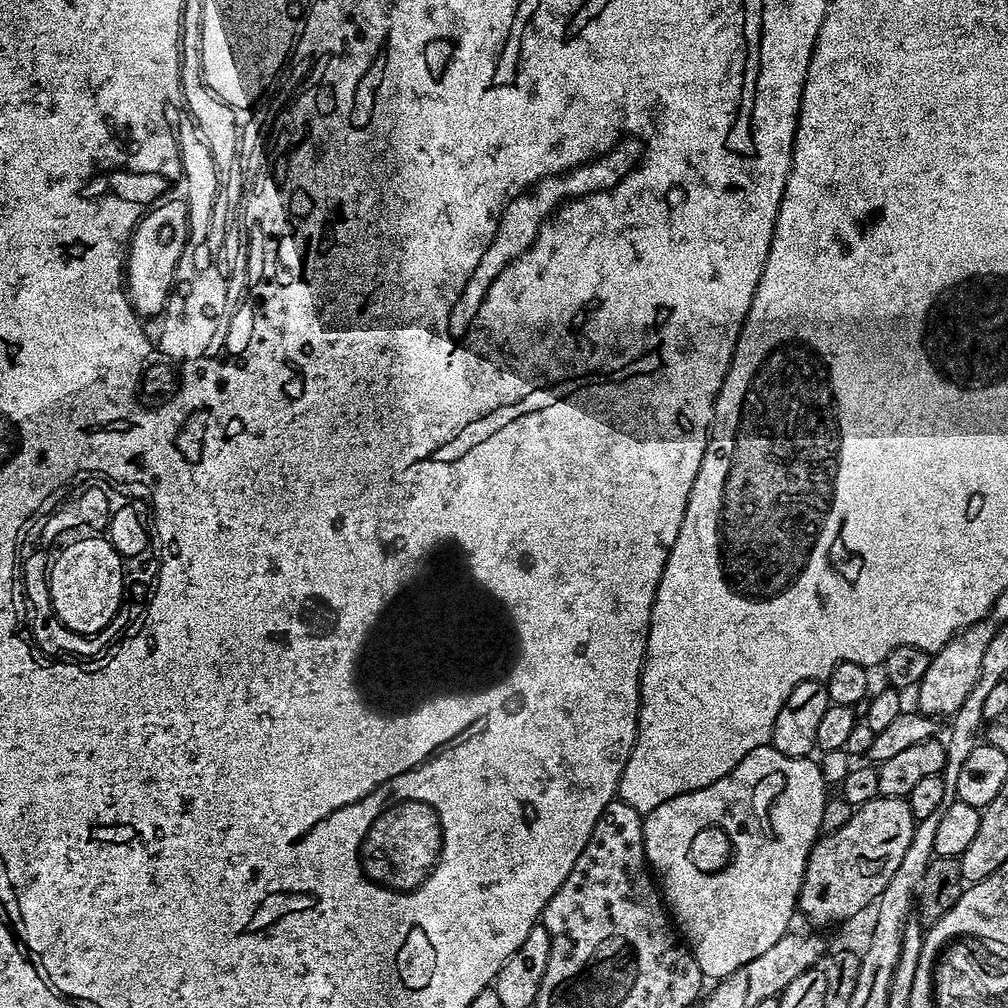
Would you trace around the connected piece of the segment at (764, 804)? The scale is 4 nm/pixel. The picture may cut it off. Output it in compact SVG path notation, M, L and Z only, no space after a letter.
M765 746L758 750L750 750L750 754L746 754L746 758L742 758L742 762L738 762L738 766L734 766L734 770L730 770L730 774L713 780L710 786L693 792L683 792L680 796L662 802L661 806L644 816L644 849L649 869L658 881L663 903L666 905L671 919L678 925L679 935L686 941L689 952L698 962L700 972L709 981L715 982L724 976L734 974L734 970L746 966L746 962L750 962L754 958L758 958L758 954L770 950L770 946L774 946L774 942L778 942L778 938L782 938L789 932L791 924L788 923L791 922L792 915L795 917L798 912L800 887L804 881L808 855L821 835L822 810L826 799L824 790L826 790L826 783L820 772L819 763L815 759L787 756L776 748Z

